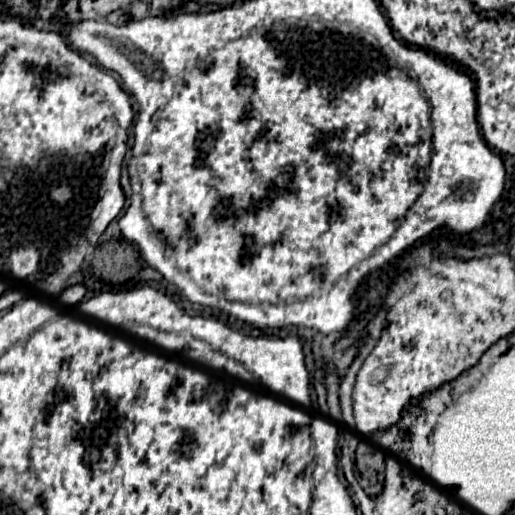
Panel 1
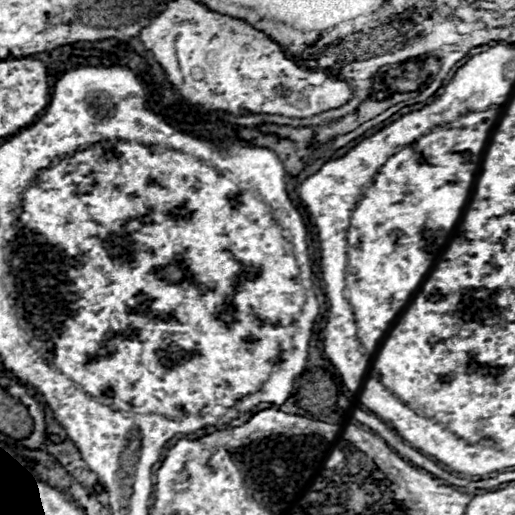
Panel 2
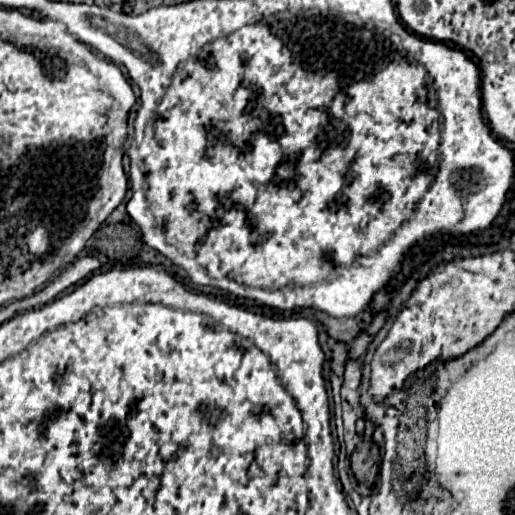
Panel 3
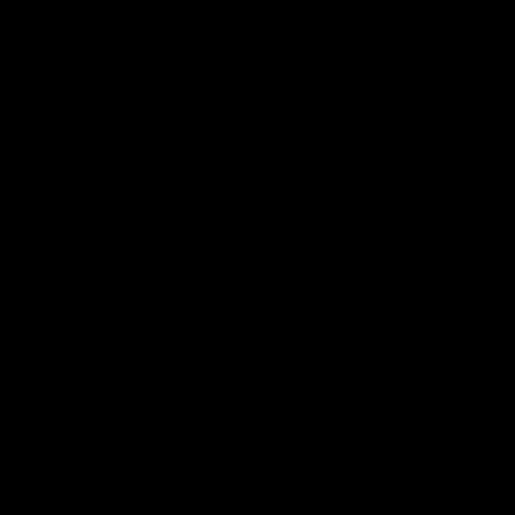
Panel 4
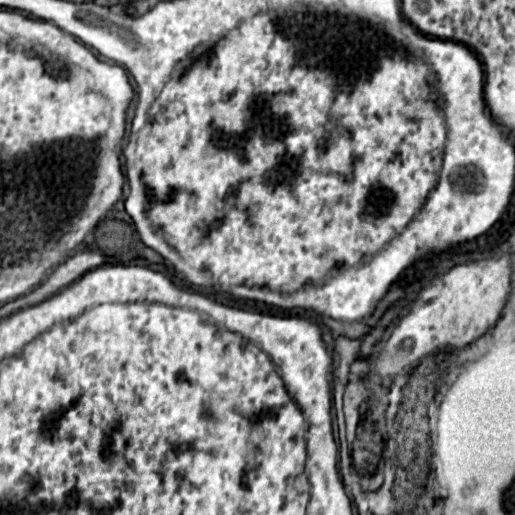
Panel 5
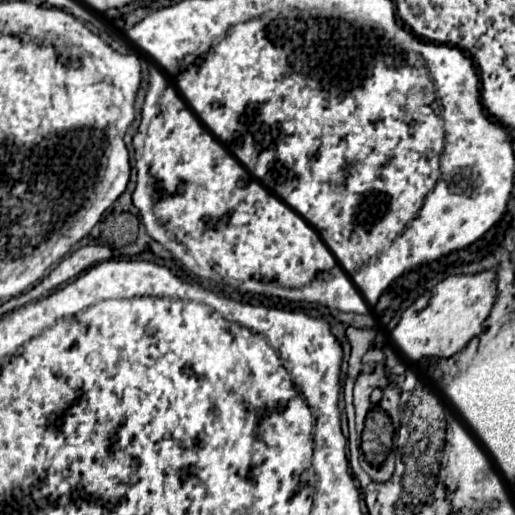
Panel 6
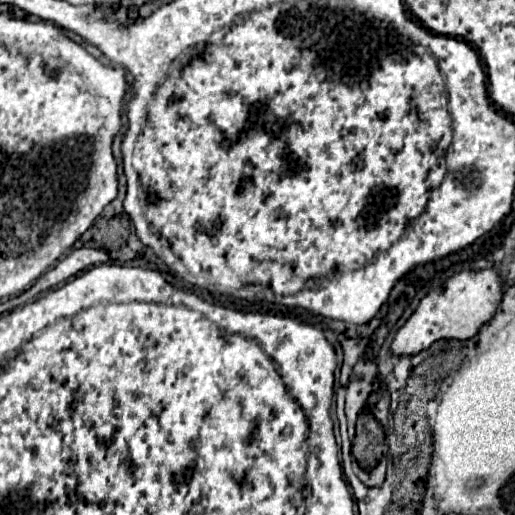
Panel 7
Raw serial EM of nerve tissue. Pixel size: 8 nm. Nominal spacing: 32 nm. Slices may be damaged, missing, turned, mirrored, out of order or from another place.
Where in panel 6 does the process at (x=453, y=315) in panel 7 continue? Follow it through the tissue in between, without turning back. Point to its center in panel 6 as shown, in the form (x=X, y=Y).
(x=441, y=324)

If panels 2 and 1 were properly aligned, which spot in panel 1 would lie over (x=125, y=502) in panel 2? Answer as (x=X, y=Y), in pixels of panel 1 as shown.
(x=99, y=35)

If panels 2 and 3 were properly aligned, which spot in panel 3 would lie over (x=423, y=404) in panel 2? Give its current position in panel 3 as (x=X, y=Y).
(x=42, y=349)

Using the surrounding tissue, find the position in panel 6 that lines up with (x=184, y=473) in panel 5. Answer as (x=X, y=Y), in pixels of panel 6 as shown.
(x=189, y=469)

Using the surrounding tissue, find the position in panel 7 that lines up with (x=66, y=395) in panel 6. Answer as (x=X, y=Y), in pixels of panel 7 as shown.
(x=62, y=398)

